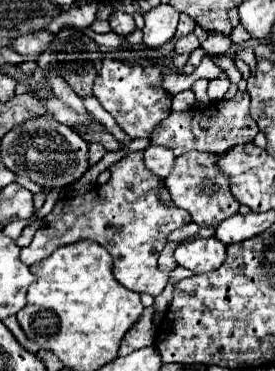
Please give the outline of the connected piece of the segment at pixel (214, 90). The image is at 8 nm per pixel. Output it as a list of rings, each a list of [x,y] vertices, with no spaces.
[[[218,77],[218,79],[210,81],[210,85],[208,85],[208,97],[212,101],[220,101],[224,97],[224,93],[228,91],[228,87],[230,87],[228,77]]]

